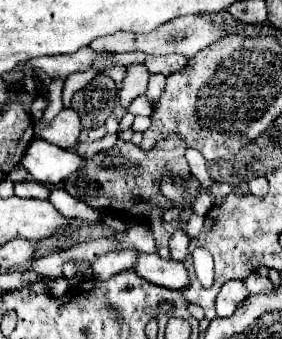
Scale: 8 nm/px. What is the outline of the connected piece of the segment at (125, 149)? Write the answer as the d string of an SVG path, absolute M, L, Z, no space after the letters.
M178 135L160 139L158 145L148 153L130 141L118 139L112 149L88 159L86 169L82 169L78 177L68 177L64 181L64 189L92 209L106 209L108 213L124 217L132 223L146 223L154 233L156 253L162 259L170 259L170 233L166 233L166 229L162 227L162 213L172 207L172 201L168 201L168 197L160 193L160 173L164 173L164 169L172 169L172 173L176 173L178 177L188 177L190 167L184 157L184 151L186 143Z

